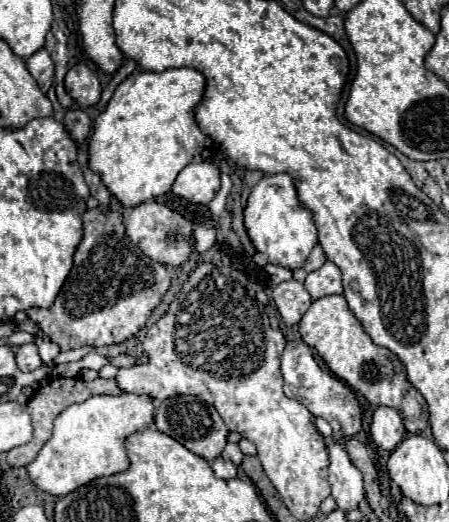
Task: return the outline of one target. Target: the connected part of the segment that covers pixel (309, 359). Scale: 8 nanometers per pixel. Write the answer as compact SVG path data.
M302 339L290 341L286 345L282 355L282 375L284 375L284 393L292 399L298 399L314 417L324 417L332 425L334 429L332 437L336 441L344 441L346 437L352 437L362 429L362 409L358 399L354 397L354 391L338 377L322 369L316 363L310 347Z

